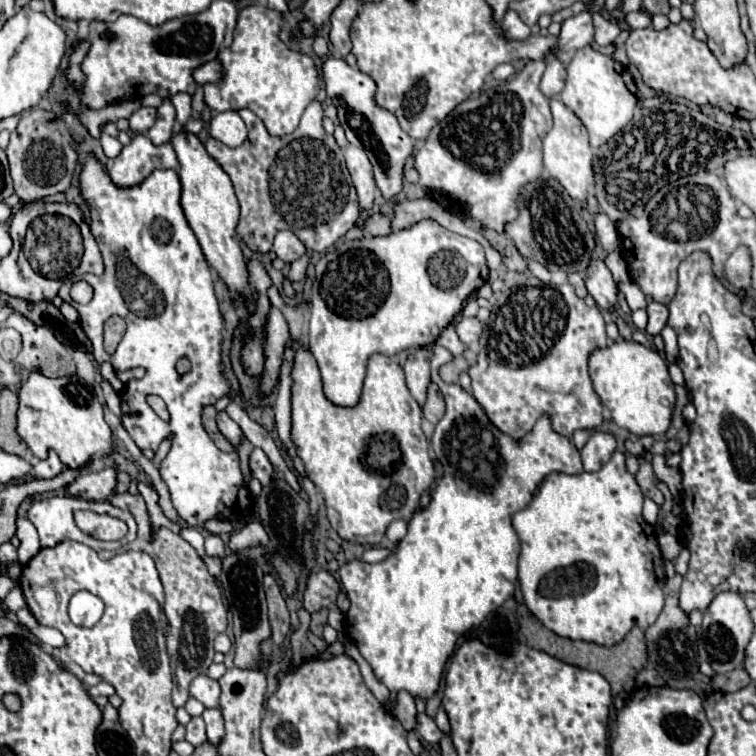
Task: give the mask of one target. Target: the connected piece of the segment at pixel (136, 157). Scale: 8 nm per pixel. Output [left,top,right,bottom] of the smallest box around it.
[107,134,179,188]

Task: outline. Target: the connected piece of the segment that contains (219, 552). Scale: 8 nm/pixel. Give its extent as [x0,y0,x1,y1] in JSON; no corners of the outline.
[205,534,225,558]

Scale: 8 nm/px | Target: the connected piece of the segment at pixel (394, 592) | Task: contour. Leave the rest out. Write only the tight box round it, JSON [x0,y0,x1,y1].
[339,374,583,710]

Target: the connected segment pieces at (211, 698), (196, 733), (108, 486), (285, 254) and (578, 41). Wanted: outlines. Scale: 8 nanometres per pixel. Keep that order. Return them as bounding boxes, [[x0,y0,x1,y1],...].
[[189,674,221,708],[185,716,205,746],[67,468,117,500],[273,232,305,264],[557,10,595,52]]

